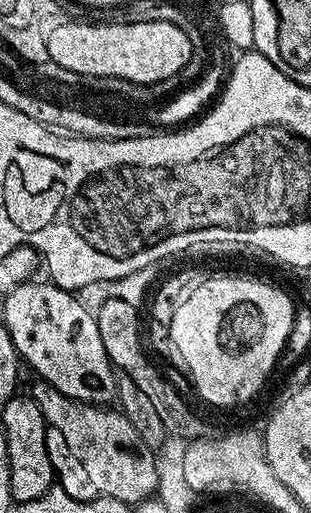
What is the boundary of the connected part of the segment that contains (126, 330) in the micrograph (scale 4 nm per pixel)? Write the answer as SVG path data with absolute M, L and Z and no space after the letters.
M104 299L100 308L95 308L98 333L102 333L102 345L109 359L123 374L133 379L147 399L155 406L156 412L162 417L162 423L169 436L187 441L199 441L209 434L208 427L188 408L188 403L164 380L164 375L148 360L144 352L144 343L140 340L140 311L127 301Z

